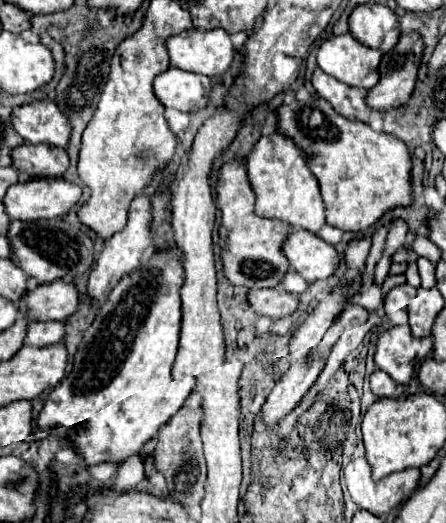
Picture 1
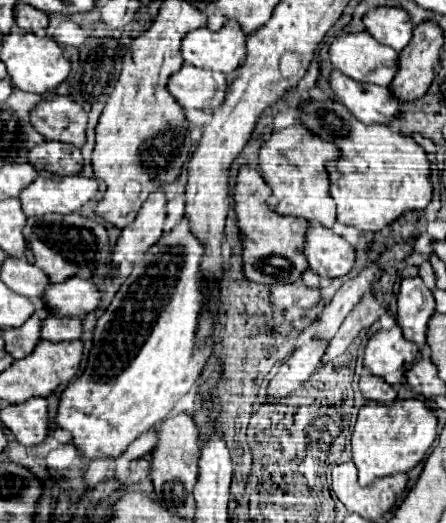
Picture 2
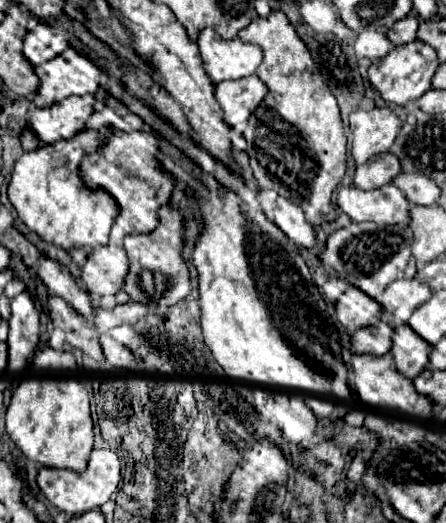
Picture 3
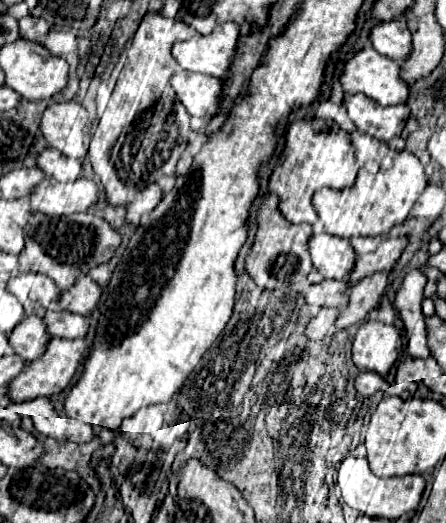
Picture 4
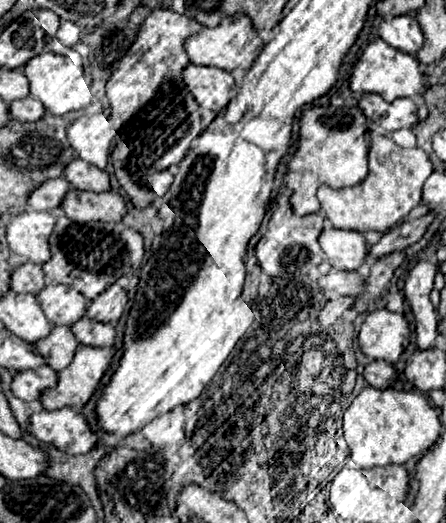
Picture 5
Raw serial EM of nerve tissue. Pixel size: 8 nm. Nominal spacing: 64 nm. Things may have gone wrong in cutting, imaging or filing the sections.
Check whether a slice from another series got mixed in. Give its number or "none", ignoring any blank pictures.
none

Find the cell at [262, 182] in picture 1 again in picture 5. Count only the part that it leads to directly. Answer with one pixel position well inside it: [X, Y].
[334, 141]

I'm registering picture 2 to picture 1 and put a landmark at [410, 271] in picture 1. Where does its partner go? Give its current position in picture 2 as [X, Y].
[421, 267]

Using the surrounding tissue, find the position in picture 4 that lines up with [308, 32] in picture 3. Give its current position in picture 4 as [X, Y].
[123, 27]

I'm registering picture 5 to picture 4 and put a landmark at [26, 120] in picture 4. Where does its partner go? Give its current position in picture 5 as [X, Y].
[47, 129]

